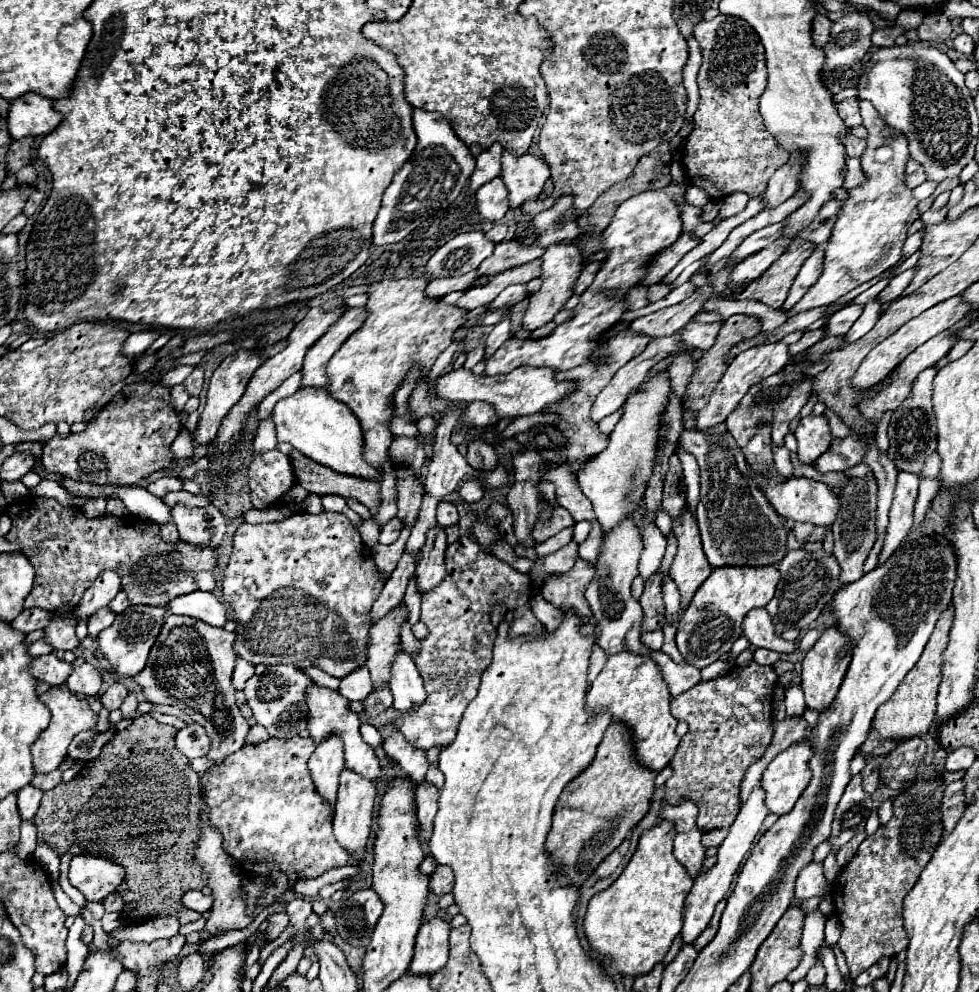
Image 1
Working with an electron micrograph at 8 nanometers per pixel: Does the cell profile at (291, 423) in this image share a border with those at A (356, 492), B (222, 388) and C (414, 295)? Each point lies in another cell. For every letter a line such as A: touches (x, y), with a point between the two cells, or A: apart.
A: touches (332, 468)
B: apart
C: touches (360, 428)

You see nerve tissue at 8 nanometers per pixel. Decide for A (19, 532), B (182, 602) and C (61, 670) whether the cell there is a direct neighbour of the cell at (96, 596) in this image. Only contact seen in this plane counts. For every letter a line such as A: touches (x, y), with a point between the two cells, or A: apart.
A: touches (95, 578)
B: apart
C: apart

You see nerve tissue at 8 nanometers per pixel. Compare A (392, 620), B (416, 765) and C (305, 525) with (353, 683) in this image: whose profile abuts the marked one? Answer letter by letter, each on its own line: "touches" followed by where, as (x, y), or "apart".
A: touches (369, 675)
B: apart
C: touches (351, 670)

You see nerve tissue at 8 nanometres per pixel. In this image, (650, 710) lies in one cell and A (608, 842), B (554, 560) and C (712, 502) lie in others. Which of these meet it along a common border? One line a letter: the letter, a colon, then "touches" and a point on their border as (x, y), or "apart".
A: touches (632, 747)
B: apart
C: apart

